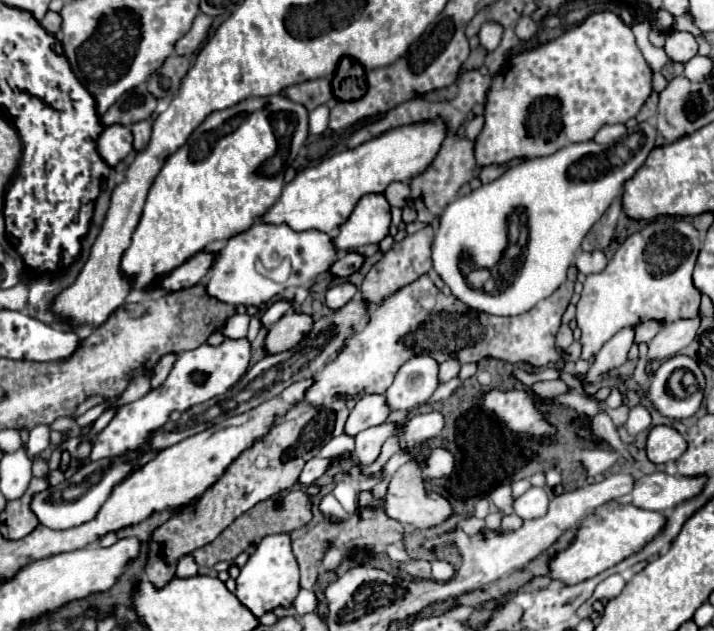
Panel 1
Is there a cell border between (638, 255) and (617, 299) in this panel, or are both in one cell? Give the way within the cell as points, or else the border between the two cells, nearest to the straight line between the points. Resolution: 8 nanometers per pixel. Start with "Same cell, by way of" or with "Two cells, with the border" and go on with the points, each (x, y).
Same cell, by way of (636, 278)

